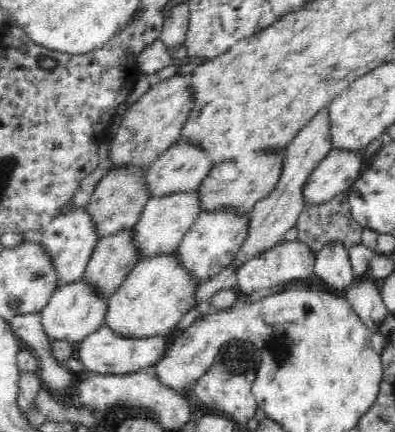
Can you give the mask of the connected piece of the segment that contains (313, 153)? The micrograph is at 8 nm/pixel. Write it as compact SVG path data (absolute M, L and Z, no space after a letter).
M322 109L320 115L307 123L300 133L293 137L290 147L286 149L284 157L284 169L281 173L276 187L268 194L268 197L261 199L254 204L249 215L249 235L237 257L232 263L234 271L248 263L250 259L262 255L264 252L274 248L283 236L296 226L304 205L304 185L310 177L310 173L332 150L331 123L328 109Z

